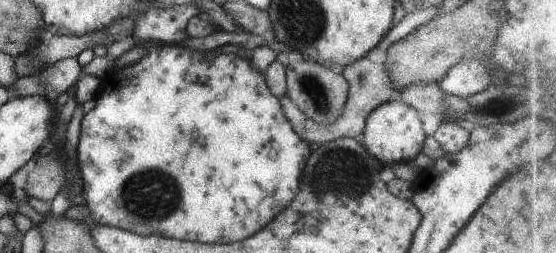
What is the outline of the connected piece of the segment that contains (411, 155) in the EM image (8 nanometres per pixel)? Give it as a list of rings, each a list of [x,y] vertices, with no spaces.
[[[399,98],[385,102],[367,116],[363,130],[365,149],[384,166],[414,162],[414,158],[421,153],[430,125],[413,106]]]

